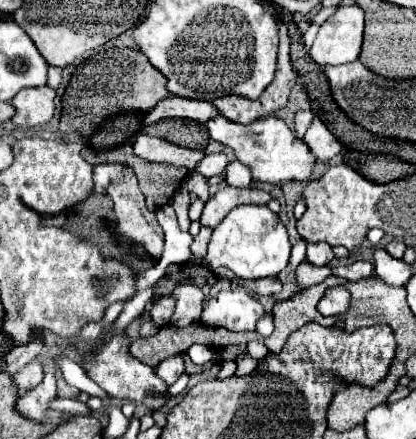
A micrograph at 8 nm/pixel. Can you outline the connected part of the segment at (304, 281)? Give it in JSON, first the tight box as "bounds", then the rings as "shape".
{"bounds":[291,260,331,296],"shape":[[[303,260],[299,266],[297,266],[297,288],[291,296],[315,286],[315,284],[321,284],[327,276],[331,274],[331,268],[329,266],[323,266],[323,268],[317,268],[317,266],[311,266],[309,260]]]}

